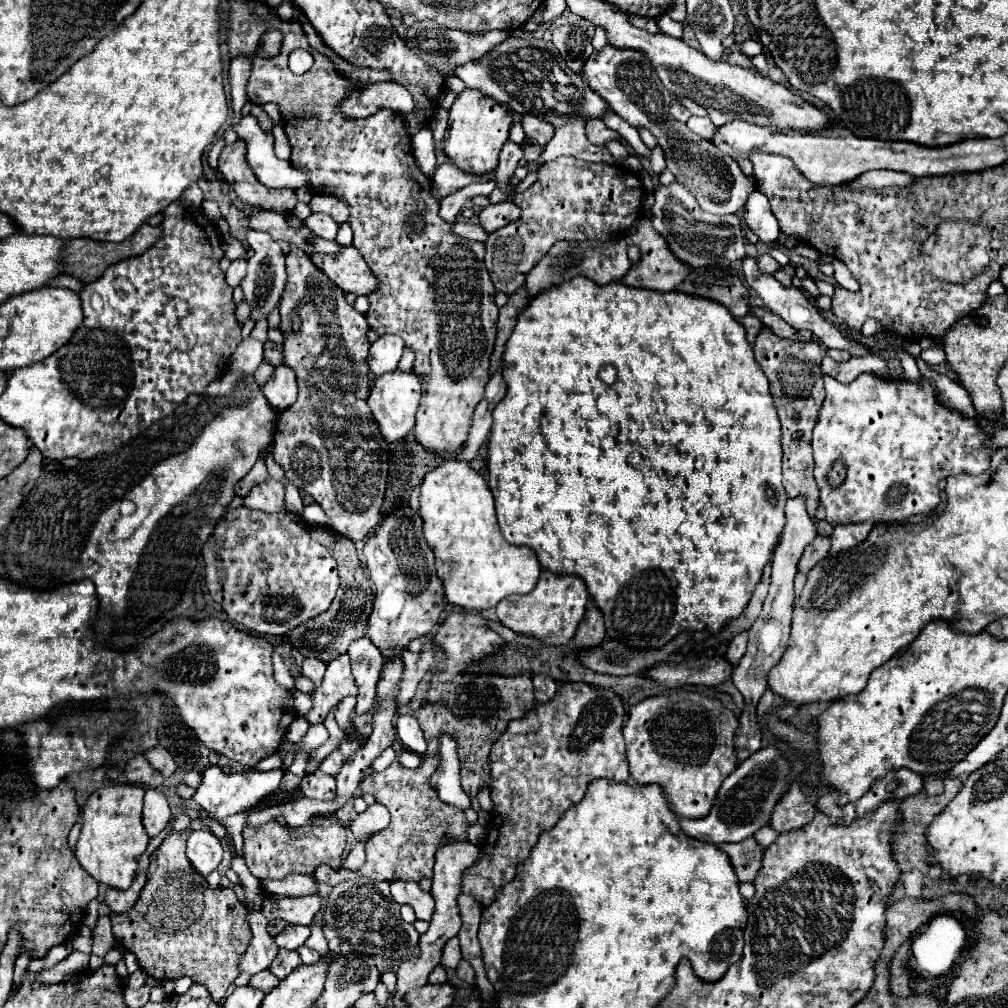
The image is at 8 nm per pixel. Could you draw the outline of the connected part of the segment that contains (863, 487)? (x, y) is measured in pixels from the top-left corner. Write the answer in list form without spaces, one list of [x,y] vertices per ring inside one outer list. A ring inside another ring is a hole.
[[[862,372],[858,378],[854,378],[848,384],[834,380],[828,374],[824,374],[822,378],[824,378],[824,388],[826,388],[826,398],[824,398],[822,408],[820,408],[818,422],[816,422],[816,428],[814,428],[814,434],[812,434],[812,450],[814,450],[814,462],[816,462],[814,464],[814,478],[816,478],[816,484],[820,488],[820,504],[826,508],[826,522],[832,524],[832,528],[846,526],[846,524],[862,524],[862,522],[874,522],[874,524],[878,524],[878,522],[908,522],[912,516],[926,514],[926,512],[930,512],[938,506],[938,502],[940,502],[938,482],[942,478],[952,476],[952,474],[960,474],[960,472],[982,474],[984,470],[988,470],[988,462],[990,462],[990,456],[992,456],[992,442],[988,440],[988,434],[978,428],[976,420],[966,418],[956,410],[944,408],[936,398],[936,390],[926,380],[924,380],[922,386],[918,386],[918,384],[912,384],[904,378],[902,380],[890,380],[890,378],[880,378],[872,372]],[[838,460],[842,460],[846,464],[846,478],[840,486],[832,486],[830,480],[828,480],[828,474]]]

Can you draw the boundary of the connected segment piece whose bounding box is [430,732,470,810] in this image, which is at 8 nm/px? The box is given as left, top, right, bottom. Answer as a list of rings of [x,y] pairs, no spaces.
[[[450,734],[440,736],[440,766],[430,778],[432,788],[436,788],[438,798],[444,804],[456,806],[456,808],[468,808],[470,798],[460,786],[460,758],[458,758],[458,742]]]

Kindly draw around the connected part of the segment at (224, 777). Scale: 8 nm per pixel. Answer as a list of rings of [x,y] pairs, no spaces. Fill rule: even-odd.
[[[210,766],[204,772],[204,780],[200,784],[200,788],[196,790],[196,794],[192,796],[194,802],[198,802],[198,806],[202,806],[204,810],[208,810],[208,814],[212,814],[214,818],[222,820],[234,814],[240,814],[252,806],[256,806],[262,798],[274,794],[280,790],[280,780],[284,776],[284,770],[268,770],[268,772],[258,772],[258,770],[248,770],[248,772],[236,772],[236,774],[224,774],[218,766]]]

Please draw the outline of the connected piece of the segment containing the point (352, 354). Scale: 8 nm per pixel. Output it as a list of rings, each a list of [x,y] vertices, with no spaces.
[[[290,244],[286,268],[288,286],[284,290],[284,298],[280,300],[280,330],[284,334],[284,364],[294,366],[300,392],[294,406],[278,414],[272,454],[284,468],[288,482],[310,494],[322,506],[330,526],[352,542],[360,542],[380,522],[388,476],[388,446],[380,438],[380,430],[366,404],[370,394],[370,370],[366,362],[370,348],[366,340],[368,324],[364,316],[344,300],[344,292],[336,288],[296,244]]]

